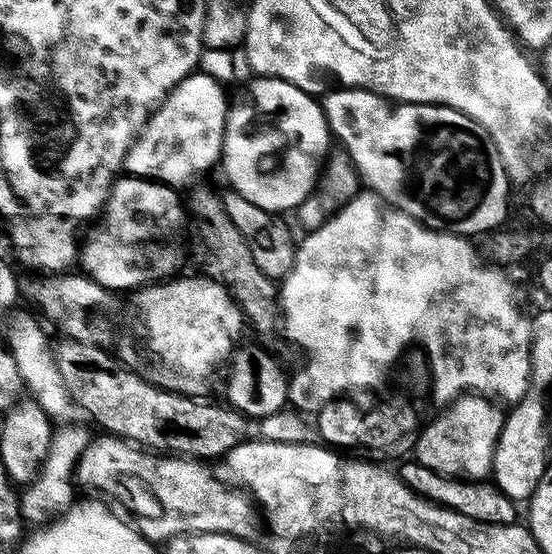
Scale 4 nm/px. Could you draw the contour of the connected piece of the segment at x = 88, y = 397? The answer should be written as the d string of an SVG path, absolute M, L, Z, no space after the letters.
M61 338L53 344L52 355L62 375L64 387L71 397L71 402L85 409L89 415L101 425L100 429L107 434L114 434L128 439L146 449L157 453L167 453L183 458L194 458L210 461L212 457L219 458L228 453L234 446L249 440L251 436L251 420L231 406L210 405L208 401L201 401L185 397L170 389L160 389L136 375L131 368L120 365L119 360L104 351L104 347L94 344L84 344L72 338Z

